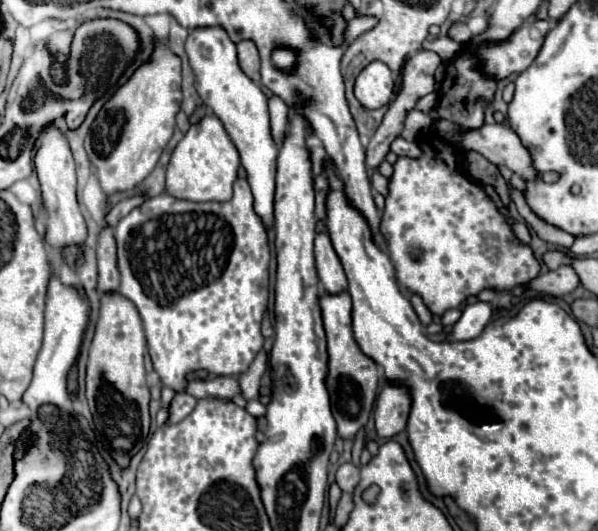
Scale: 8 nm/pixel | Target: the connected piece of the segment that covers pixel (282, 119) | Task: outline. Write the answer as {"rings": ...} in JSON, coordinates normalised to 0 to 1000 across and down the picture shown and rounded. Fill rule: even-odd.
{"rings":[[[453,183],[450,186],[450,217],[453,217],[453,258],[463,273],[470,273],[477,266],[480,239],[483,239],[483,205],[470,186]]]}

